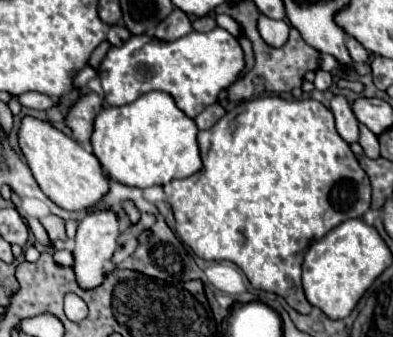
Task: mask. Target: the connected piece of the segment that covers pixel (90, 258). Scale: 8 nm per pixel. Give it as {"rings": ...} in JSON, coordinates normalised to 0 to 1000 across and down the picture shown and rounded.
{"rings":[[[229,626],[198,668],[188,733],[183,733],[183,798],[193,816],[193,840],[204,858],[244,858],[270,828],[270,786],[285,774],[290,745],[300,739],[300,703],[305,703],[305,662],[290,626]]]}

